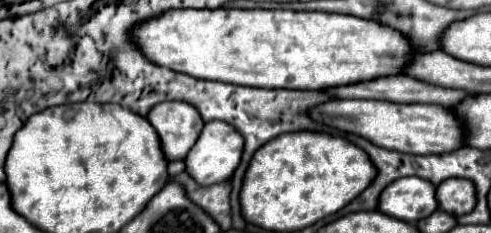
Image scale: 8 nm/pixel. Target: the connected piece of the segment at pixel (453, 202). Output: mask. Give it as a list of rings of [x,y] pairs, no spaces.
[[[445,179],[437,187],[437,201],[439,209],[447,211],[449,215],[461,217],[475,209],[475,185],[469,179]]]

